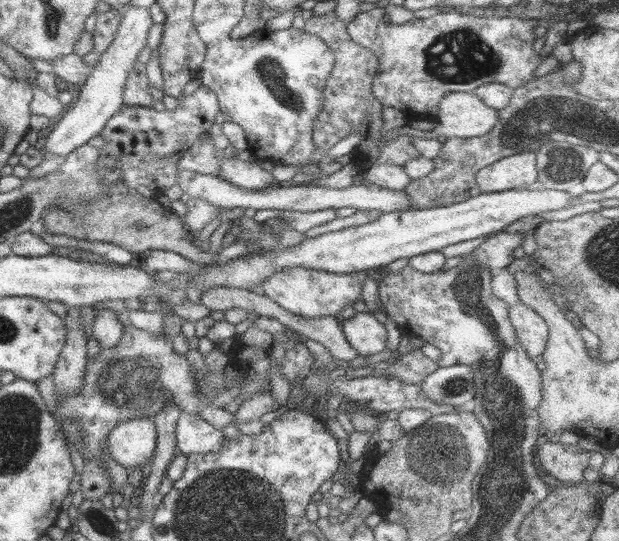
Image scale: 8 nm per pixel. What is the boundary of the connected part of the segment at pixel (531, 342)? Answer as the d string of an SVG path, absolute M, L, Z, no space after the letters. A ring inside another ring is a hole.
M521 303L508 305L507 312L518 345L523 347L529 358L542 355L548 341L546 322L533 309Z

